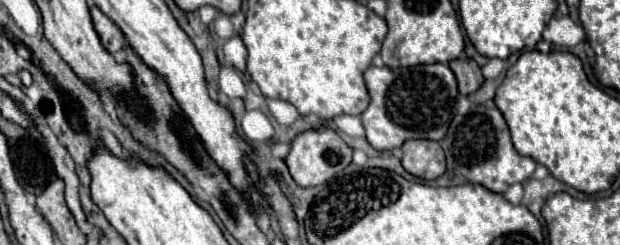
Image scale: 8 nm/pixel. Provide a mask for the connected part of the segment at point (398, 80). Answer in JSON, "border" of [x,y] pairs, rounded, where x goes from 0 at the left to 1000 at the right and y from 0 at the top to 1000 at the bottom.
{"border":[[[673,265],[666,282],[595,273],[589,339],[598,388],[592,453],[582,469],[592,576],[605,608],[637,608],[656,567],[715,567],[734,469],[737,322],[724,265]]]}

